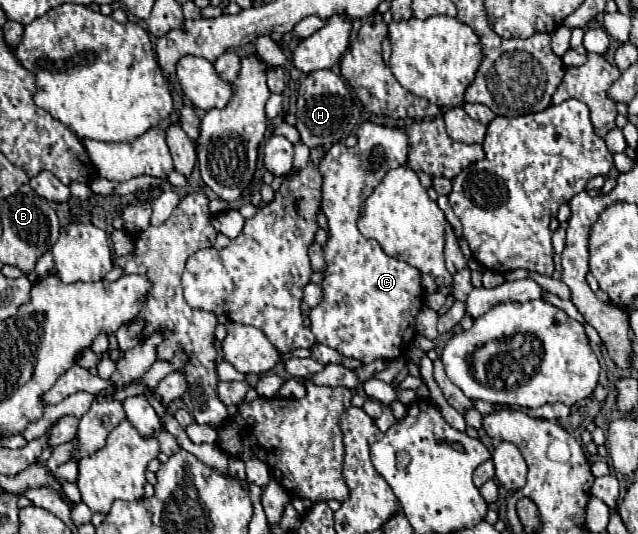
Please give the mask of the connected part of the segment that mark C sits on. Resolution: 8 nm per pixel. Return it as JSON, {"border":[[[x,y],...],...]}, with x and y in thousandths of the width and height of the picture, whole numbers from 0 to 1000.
{"border":[[[567,230],[558,245],[561,268],[539,275],[524,268],[505,305],[505,384],[514,410],[514,451],[508,466],[511,504],[505,507],[505,567],[486,579],[486,616],[495,639],[527,654],[533,665],[564,680],[586,672],[614,676],[630,669],[652,631],[652,590],[661,579],[658,507],[633,489],[608,481],[599,463],[583,463],[558,418],[567,380],[580,369],[602,328],[636,305],[639,257],[630,242],[608,242],[589,230]]]}

